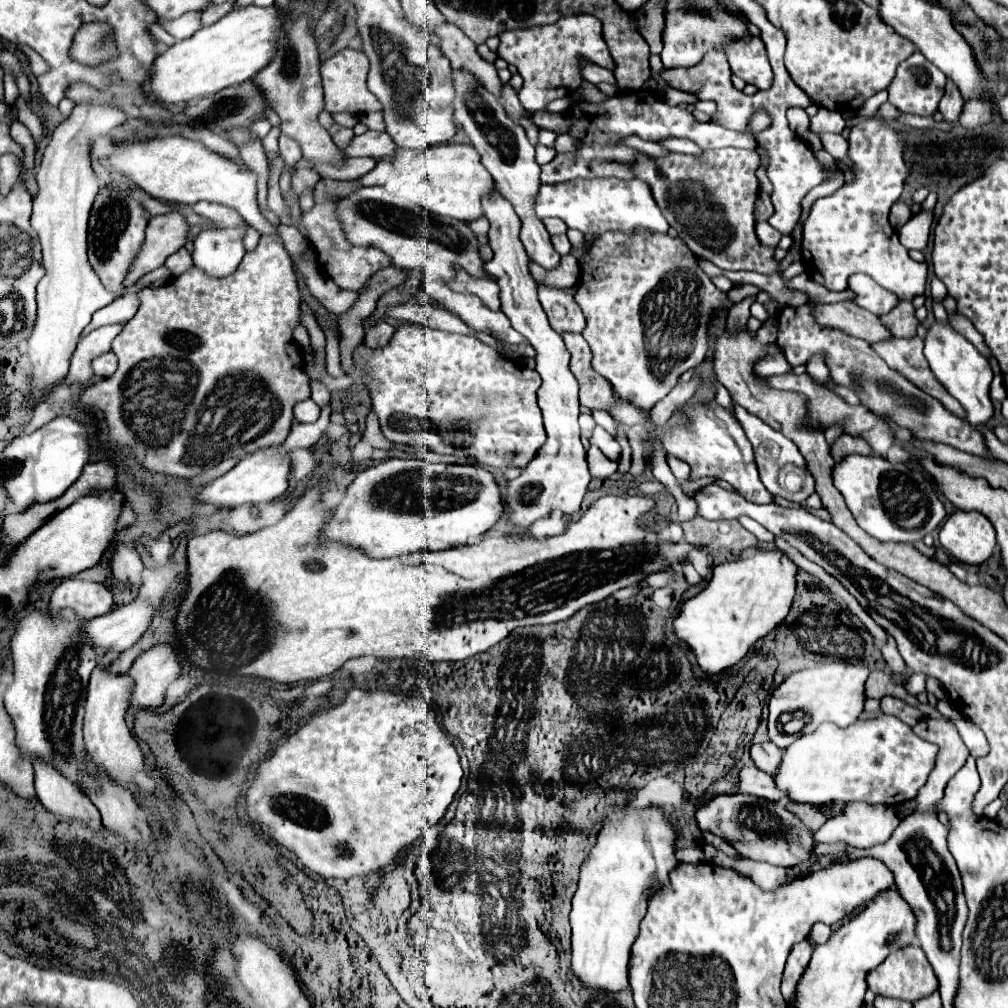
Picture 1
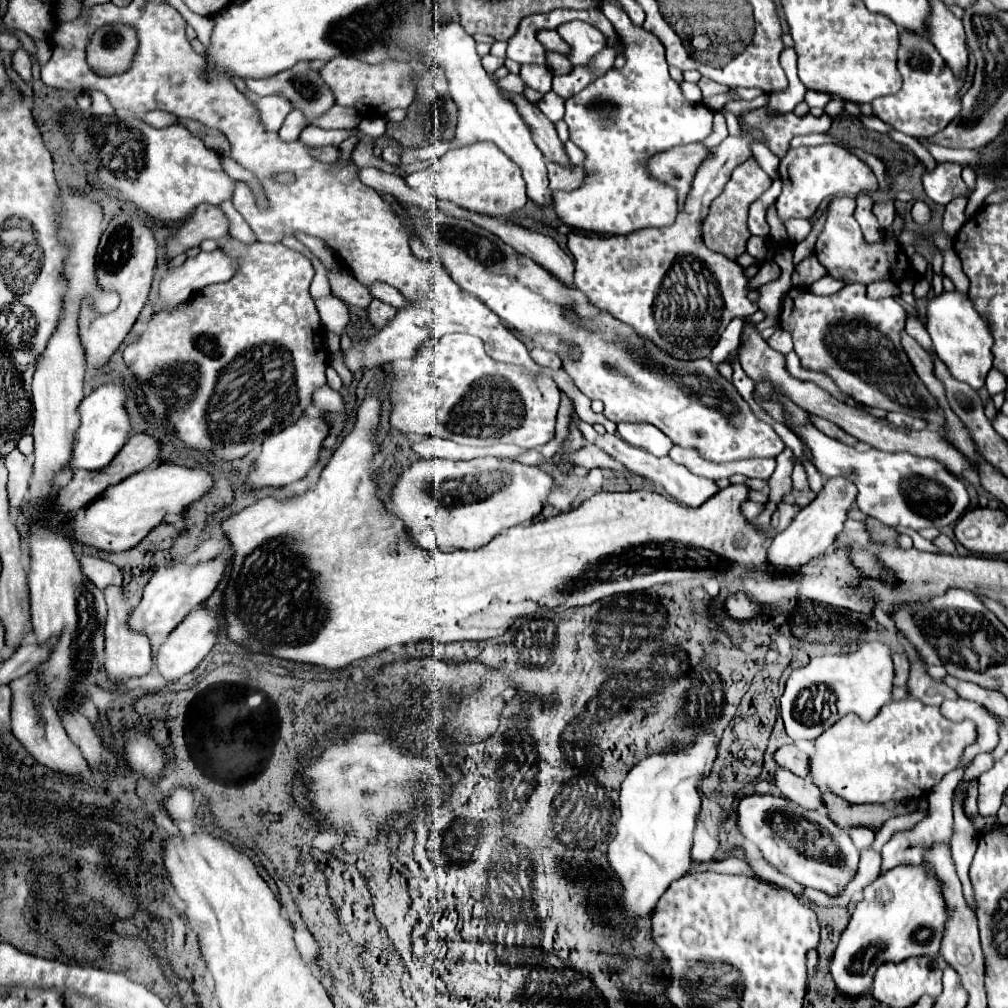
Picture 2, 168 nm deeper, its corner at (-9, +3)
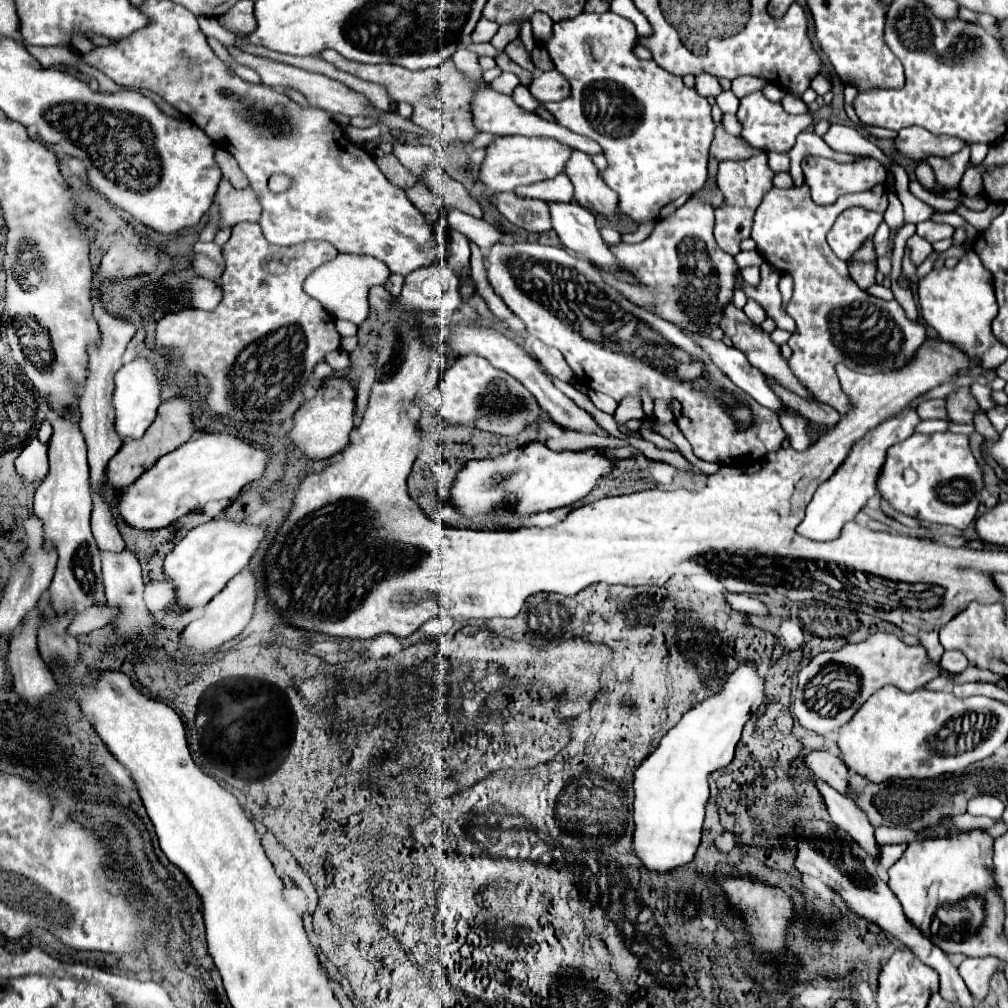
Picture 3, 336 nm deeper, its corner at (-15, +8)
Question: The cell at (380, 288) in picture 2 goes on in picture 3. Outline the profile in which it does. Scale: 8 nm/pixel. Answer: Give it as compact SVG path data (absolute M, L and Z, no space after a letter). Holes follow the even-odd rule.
M337 254L331 264L327 262L319 270L315 270L315 274L309 274L303 288L309 296L317 298L333 318L361 324L367 318L367 290L375 284L385 284L389 276L389 268L377 258L365 254Z

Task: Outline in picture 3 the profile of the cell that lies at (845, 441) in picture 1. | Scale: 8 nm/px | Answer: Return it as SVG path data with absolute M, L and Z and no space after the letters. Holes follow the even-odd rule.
M771 380L771 384L775 386L775 392L783 398L783 402L787 402L791 408L799 410L803 416L807 416L809 420L813 422L819 422L819 424L825 424L827 428L833 428L837 422L839 422L839 412L835 412L831 406L825 406L823 402L815 402L815 400L805 400L805 398L799 398L797 394L791 394L789 390L783 390L783 386L775 384Z

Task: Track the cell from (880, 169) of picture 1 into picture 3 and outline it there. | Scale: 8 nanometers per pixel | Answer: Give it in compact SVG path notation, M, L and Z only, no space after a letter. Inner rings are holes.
M861 206L847 208L843 214L839 214L837 222L827 234L827 242L831 250L837 254L837 258L847 260L867 236L875 234L881 220L883 220L883 214L865 210Z

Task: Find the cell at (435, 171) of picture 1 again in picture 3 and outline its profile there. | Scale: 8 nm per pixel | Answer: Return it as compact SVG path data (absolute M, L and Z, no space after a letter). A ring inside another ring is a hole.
M501 136L487 146L485 160L479 168L479 182L491 188L491 192L513 192L517 186L527 186L539 180L555 178L563 172L563 166L571 154L571 148L551 138L523 138L523 136Z

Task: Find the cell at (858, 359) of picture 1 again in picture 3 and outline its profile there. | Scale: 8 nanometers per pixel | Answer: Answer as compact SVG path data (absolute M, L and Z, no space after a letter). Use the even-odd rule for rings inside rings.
M807 186L803 188L793 188L793 190L779 190L771 188L761 206L755 212L755 224L753 224L753 234L751 238L757 242L759 254L771 262L777 270L787 270L793 276L793 296L787 306L787 314L795 320L797 332L789 338L789 346L793 348L793 354L789 358L793 374L825 404L833 406L839 414L847 414L851 410L851 400L839 386L839 378L835 374L835 364L843 362L847 368L861 372L861 368L869 368L873 372L895 372L907 366L911 358L915 358L915 352L923 346L927 334L925 326L913 324L907 316L905 310L897 300L881 300L865 290L861 290L849 276L847 264L839 260L831 250L825 240L827 232L831 230L835 218L851 206L863 206L873 212L885 212L887 210L887 188L885 186L875 186L871 190L859 192L859 194L847 194L841 196L833 206L817 206L811 202L807 194Z

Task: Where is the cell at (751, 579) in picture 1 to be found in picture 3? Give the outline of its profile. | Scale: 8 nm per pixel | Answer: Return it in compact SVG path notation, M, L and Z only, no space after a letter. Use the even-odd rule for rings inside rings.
M907 410L903 414L889 418L883 424L879 424L863 440L859 440L853 446L851 454L845 458L845 462L837 468L837 472L817 488L813 500L807 506L805 520L797 526L795 532L799 536L805 536L815 542L829 542L829 540L839 538L843 526L855 518L855 514L867 504L869 498L873 498L877 494L875 478L879 476L879 466L883 466L883 462L885 462L887 448L909 438L913 434L913 428L917 422L921 422L921 420L915 414L915 410Z

